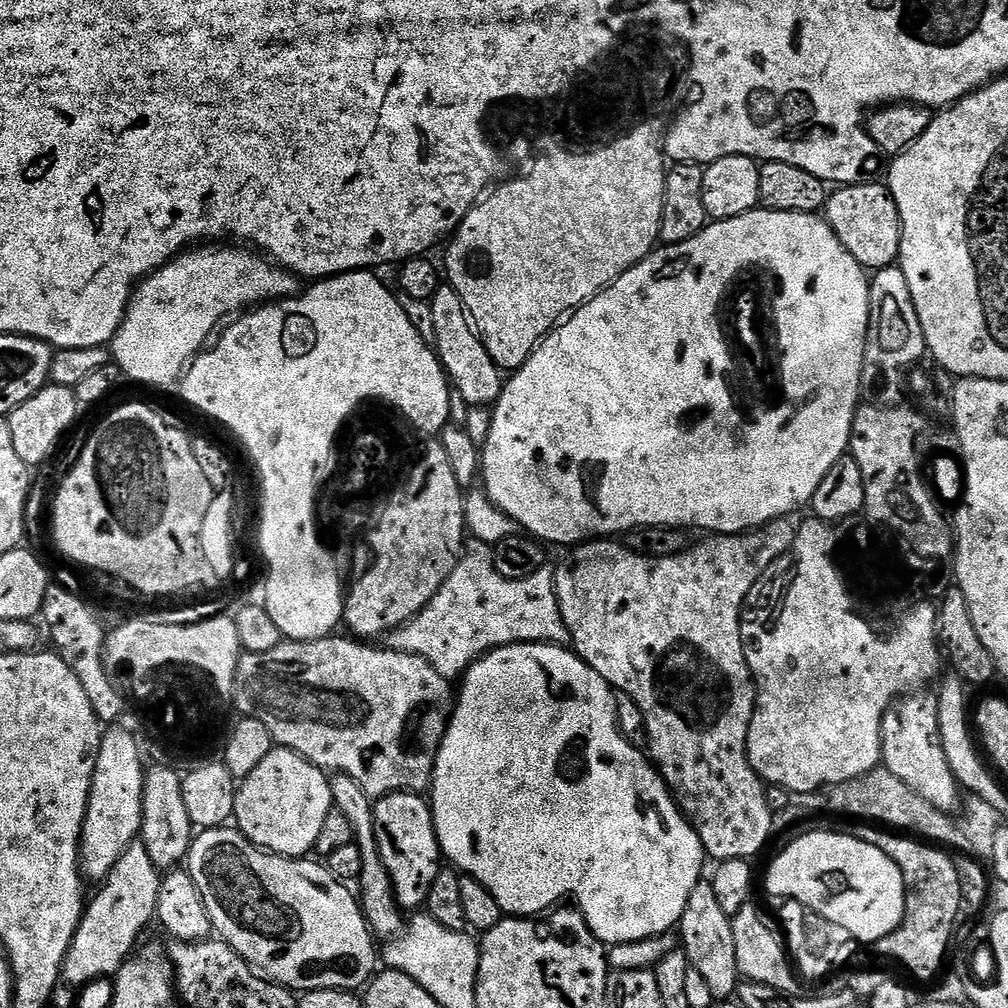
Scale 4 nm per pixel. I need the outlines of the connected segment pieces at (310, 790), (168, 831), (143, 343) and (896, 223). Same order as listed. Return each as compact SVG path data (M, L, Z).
M273 747L262 762L258 762L256 769L249 776L243 777L241 786L236 792L236 807L234 809L234 824L245 838L251 840L257 848L267 850L278 856L289 858L304 858L315 849L318 834L322 834L322 822L330 819L333 811L333 785L328 784L325 769L317 768L306 757L299 756L294 750Z
M152 766L144 777L144 817L140 823L139 839L144 840L142 851L157 862L187 861L188 851L192 849L194 825L190 814L186 814L184 782L178 772L175 767Z
M191 252L165 264L139 285L138 296L140 292L144 308L129 307L119 332L110 341L111 359L113 356L117 366L140 384L168 388L173 383L173 387L223 316L231 317L245 306L275 297L284 284L283 271L248 252Z
M857 182L840 186L827 197L822 209L823 219L838 238L841 249L848 252L864 268L879 270L893 267L900 254L900 215L898 206L883 183Z

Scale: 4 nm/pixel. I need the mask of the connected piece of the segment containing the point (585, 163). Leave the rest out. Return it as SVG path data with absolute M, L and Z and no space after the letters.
M632 136L632 140L624 140L624 144L620 144L620 152L600 152L600 156L588 156L588 160L548 160L548 164L540 164L540 168L536 168L536 176L532 176L532 180L524 180L524 184L516 184L516 188L508 188L508 192L500 192L500 196L496 196L496 200L492 200L488 208L478 205L469 211L451 237L453 240L448 248L446 280L462 298L471 323L481 342L486 346L490 358L494 358L497 368L515 370L522 367L533 348L540 343L545 334L552 331L561 317L571 313L597 292L607 288L625 270L653 251L657 243L656 235L661 235L662 232L665 187L666 160L656 160L656 152L652 152L652 144L648 144L648 136Z

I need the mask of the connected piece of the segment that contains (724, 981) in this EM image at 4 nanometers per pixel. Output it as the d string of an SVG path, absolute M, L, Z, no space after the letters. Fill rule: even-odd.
M697 883L696 889L690 894L686 902L686 910L682 914L678 925L678 933L683 952L688 955L691 967L706 978L706 986L711 990L713 997L733 995L732 979L737 979L736 959L732 949L732 921L729 913L718 906L718 898L714 898L714 890L711 883Z

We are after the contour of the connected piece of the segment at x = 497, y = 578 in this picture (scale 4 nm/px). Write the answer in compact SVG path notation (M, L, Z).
M468 556L465 560L457 559L455 561L454 567L449 571L447 578L444 579L444 585L432 595L431 602L419 614L407 620L406 623L401 624L400 627L394 628L391 632L387 633L386 644L393 652L405 652L411 656L420 656L426 662L430 662L430 666L434 666L434 670L438 670L440 676L452 682L455 681L455 676L456 679L463 677L464 673L481 656L491 652L493 648L505 648L507 644L539 644L541 642L548 642L555 637L552 635L555 634L556 628L558 632L560 627L560 607L558 607L554 599L554 576L551 571L543 572L543 570L537 570L535 572L529 572L527 576L524 576L520 580L511 580L510 578L502 578L502 574L498 574L498 570L487 559L476 561L474 557Z

